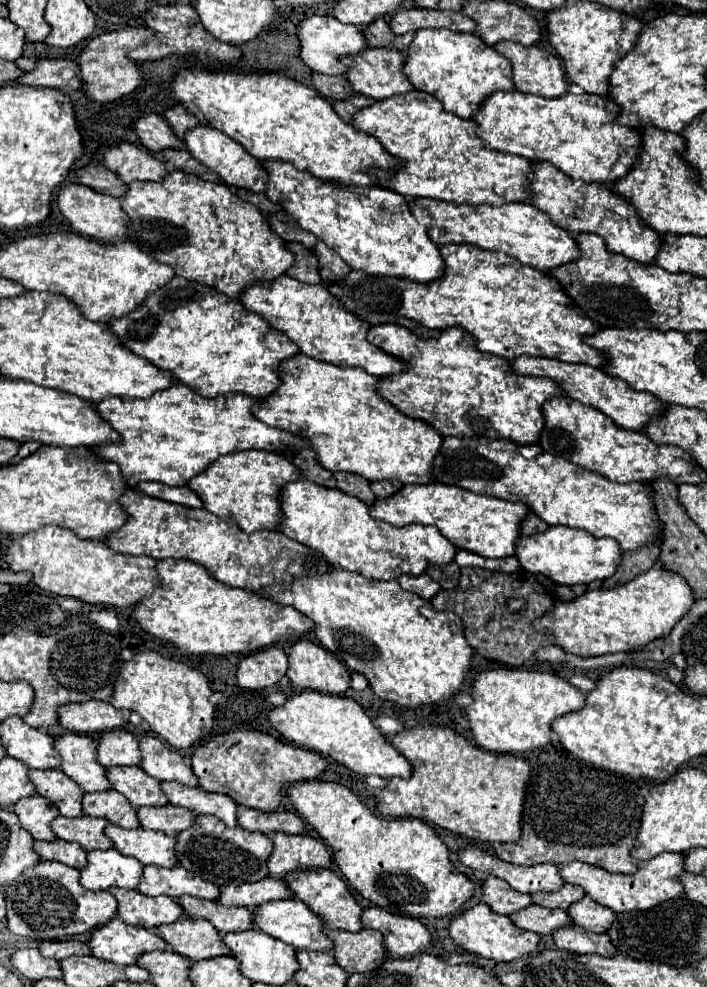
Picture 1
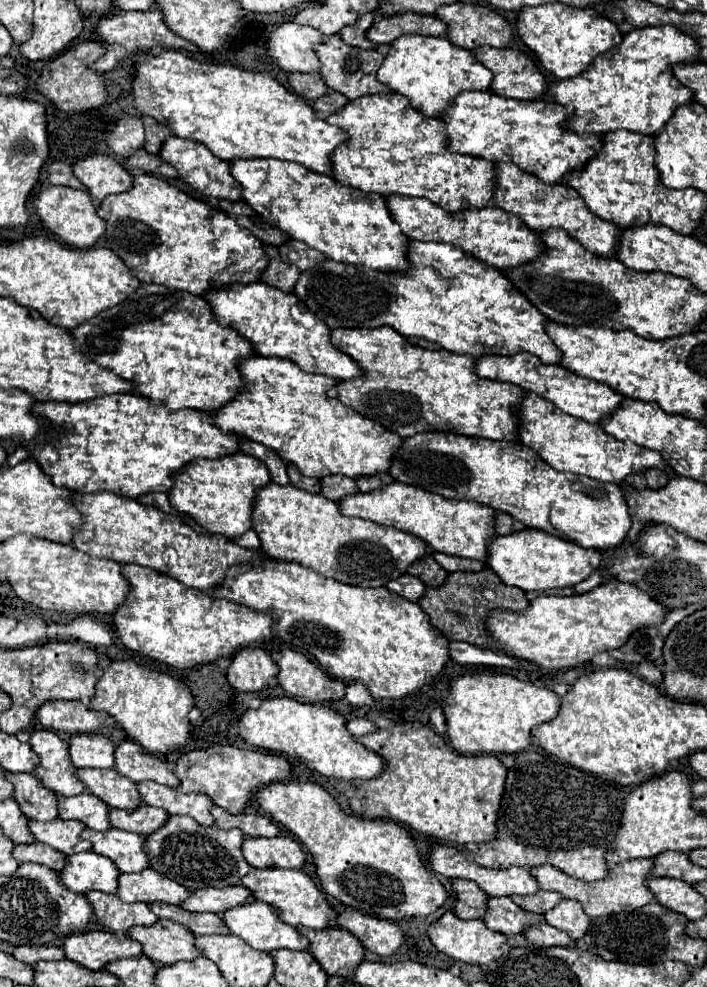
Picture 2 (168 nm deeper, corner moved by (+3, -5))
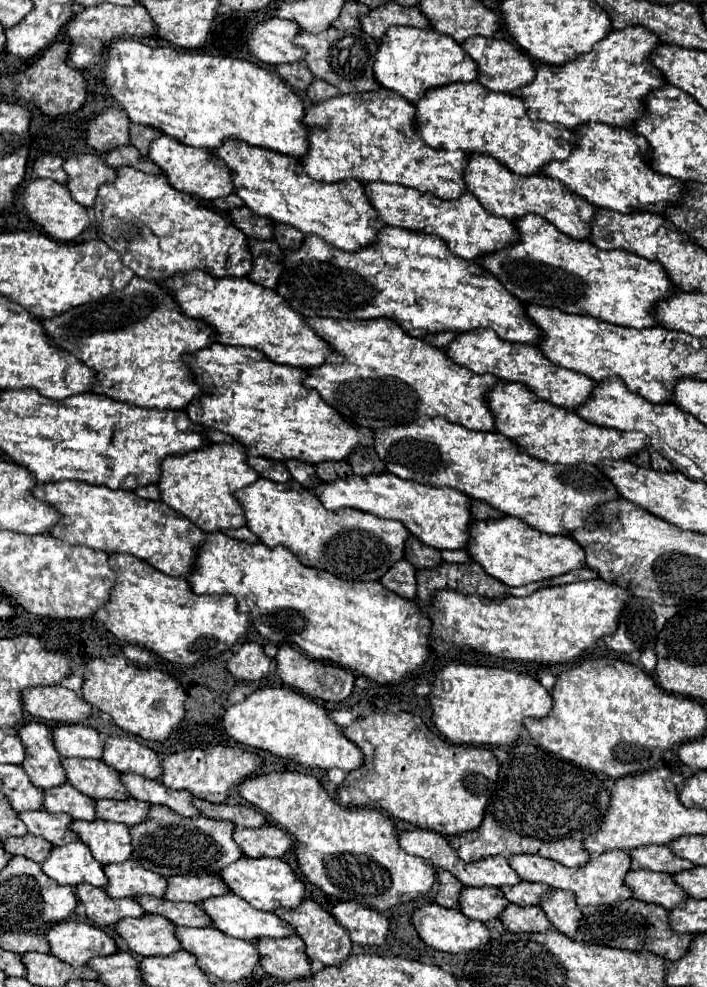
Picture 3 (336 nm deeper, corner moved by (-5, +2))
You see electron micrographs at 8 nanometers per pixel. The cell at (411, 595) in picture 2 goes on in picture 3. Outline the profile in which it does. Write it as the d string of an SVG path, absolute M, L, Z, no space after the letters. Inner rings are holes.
M400 560L400 564L394 564L380 582L404 598L416 598L416 568L408 560Z

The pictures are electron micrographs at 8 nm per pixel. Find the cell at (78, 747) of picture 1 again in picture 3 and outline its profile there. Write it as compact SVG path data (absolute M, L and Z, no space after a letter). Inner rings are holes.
M28 722L18 730L22 744L26 746L24 770L30 776L32 784L50 790L56 786L64 786L68 782L66 770L62 766L62 758L54 746L52 728L42 722Z

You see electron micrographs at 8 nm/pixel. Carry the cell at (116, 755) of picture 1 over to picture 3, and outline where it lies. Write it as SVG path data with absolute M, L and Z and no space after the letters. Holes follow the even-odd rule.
M64 724L54 728L54 744L64 758L102 756L104 740L96 728L82 724Z

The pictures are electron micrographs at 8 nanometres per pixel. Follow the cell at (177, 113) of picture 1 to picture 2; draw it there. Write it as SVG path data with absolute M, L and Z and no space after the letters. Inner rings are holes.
M142 117L142 123L144 123L144 135L146 135L144 151L146 153L158 153L164 139L168 137L166 127L162 127L162 123L156 123L152 117Z

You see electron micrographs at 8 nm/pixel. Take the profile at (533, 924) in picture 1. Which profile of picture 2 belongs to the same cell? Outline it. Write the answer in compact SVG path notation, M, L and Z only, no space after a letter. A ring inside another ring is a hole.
M490 897L488 909L482 921L492 931L498 931L504 935L520 935L522 929L526 929L528 925L542 923L544 917L522 911L510 897Z

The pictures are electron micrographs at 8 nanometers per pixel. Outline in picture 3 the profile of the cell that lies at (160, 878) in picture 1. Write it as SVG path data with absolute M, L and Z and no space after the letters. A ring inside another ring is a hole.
M126 860L124 864L108 864L104 866L104 872L110 880L106 892L112 898L136 898L140 894L164 898L168 888L168 880L162 874L146 870L136 860Z

